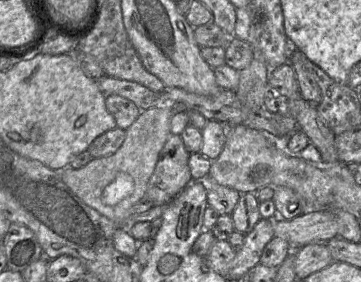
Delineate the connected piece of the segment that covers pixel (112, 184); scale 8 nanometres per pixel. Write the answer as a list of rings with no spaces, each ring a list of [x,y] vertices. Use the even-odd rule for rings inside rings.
[[[151,107],[142,110],[134,123],[126,130],[125,140],[112,155],[92,158],[84,167],[60,170],[60,178],[86,205],[117,225],[123,225],[132,215],[132,207],[146,196],[148,181],[154,172],[159,154],[170,130],[170,110]]]

